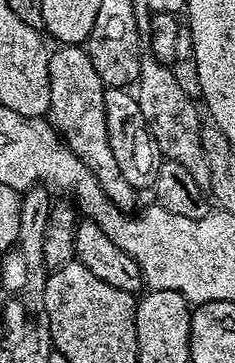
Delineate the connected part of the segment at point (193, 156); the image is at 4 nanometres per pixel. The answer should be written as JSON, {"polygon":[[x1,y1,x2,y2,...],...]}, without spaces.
{"polygon":[[149,50,142,54,142,69,136,81,136,95,140,110,144,113,144,122,148,122,148,130,163,157,183,164,203,190,209,189,210,170,206,166,205,152,202,149,204,133,198,108,194,105,197,104,195,97,184,94,184,90,176,82,173,67,160,63]]}

